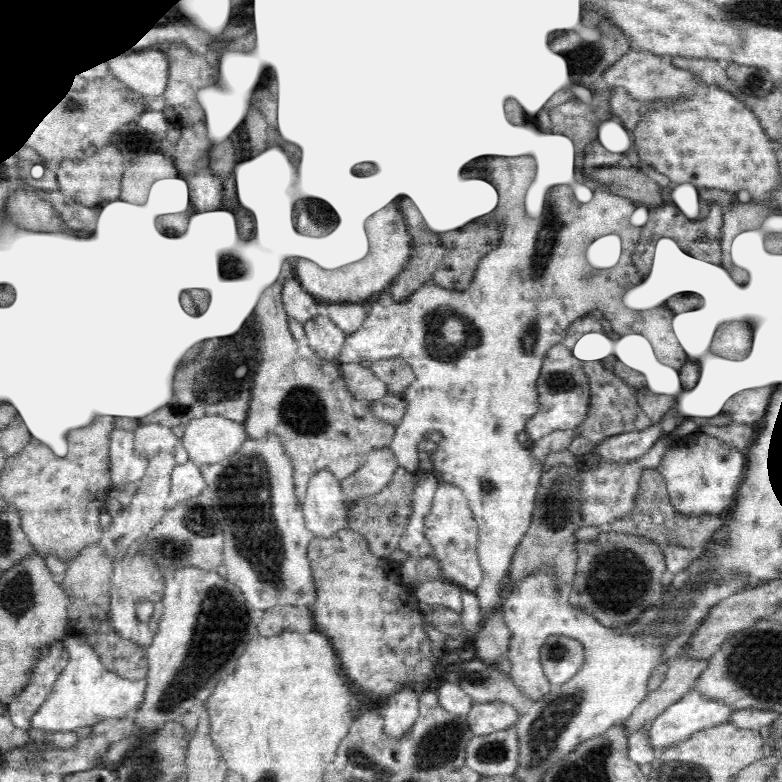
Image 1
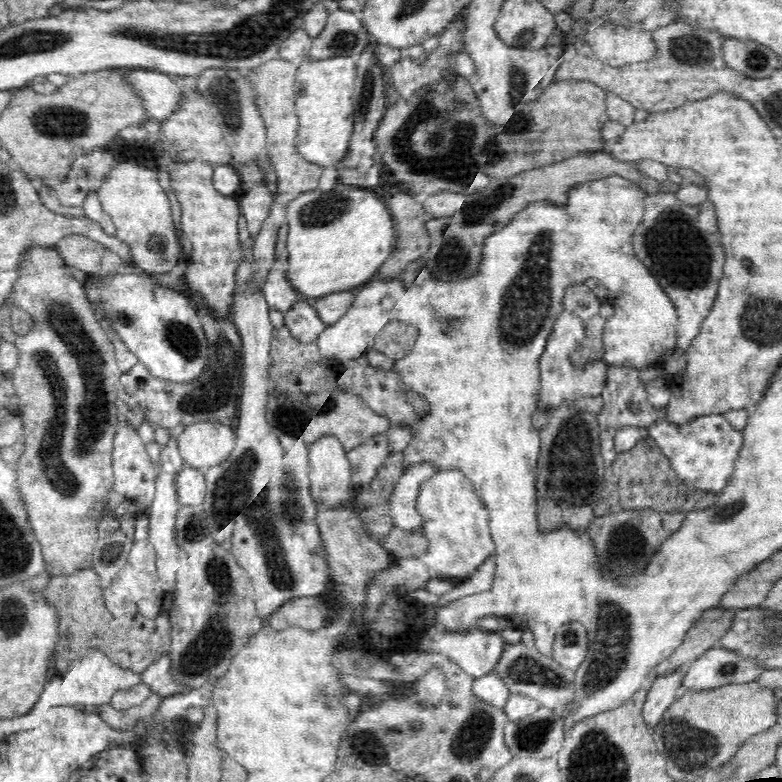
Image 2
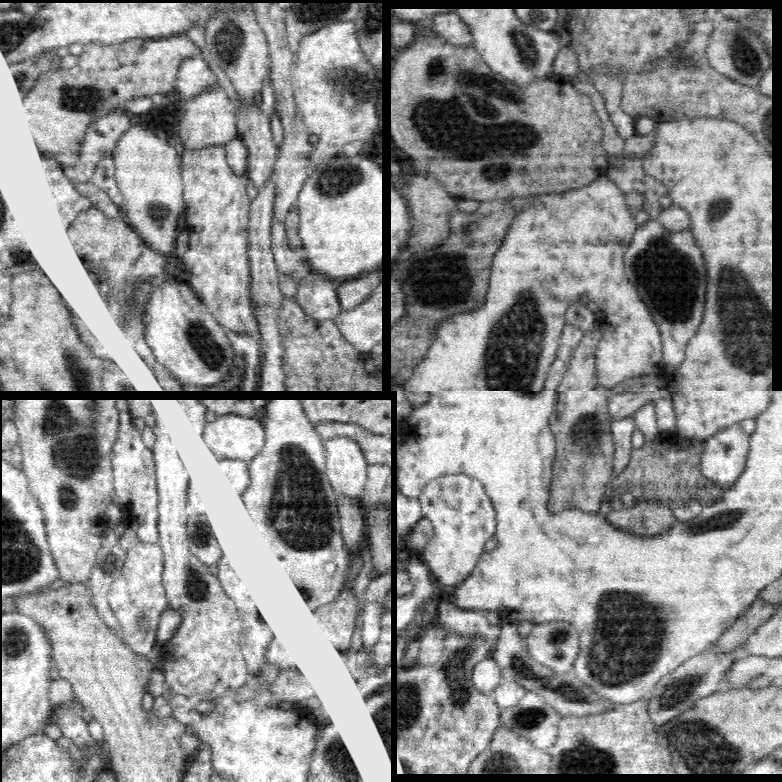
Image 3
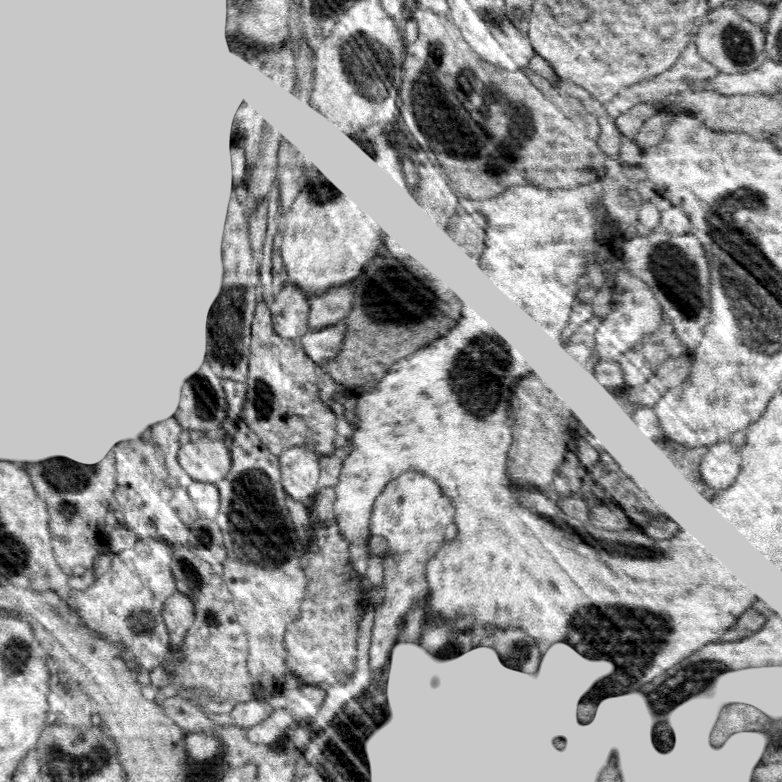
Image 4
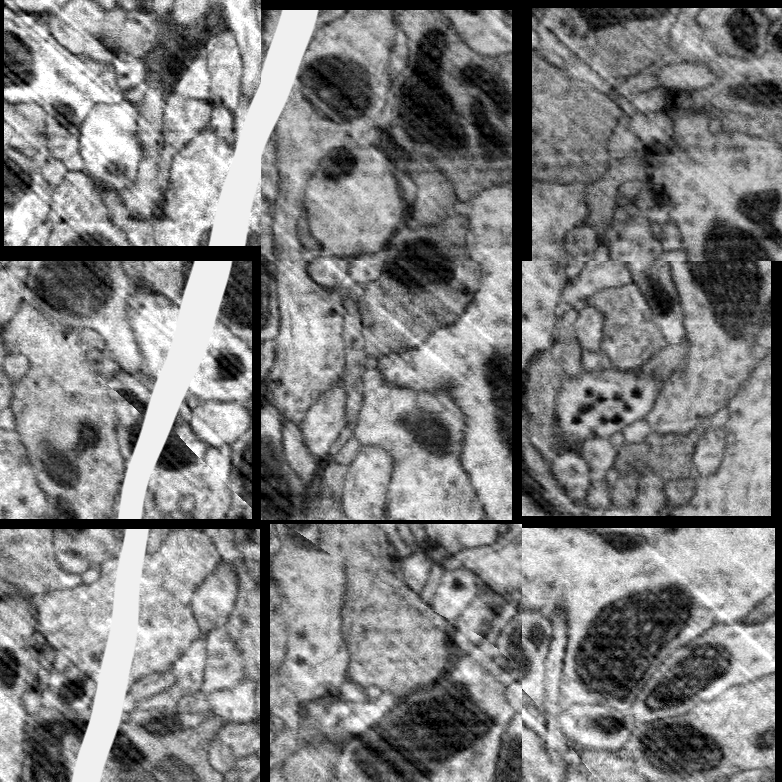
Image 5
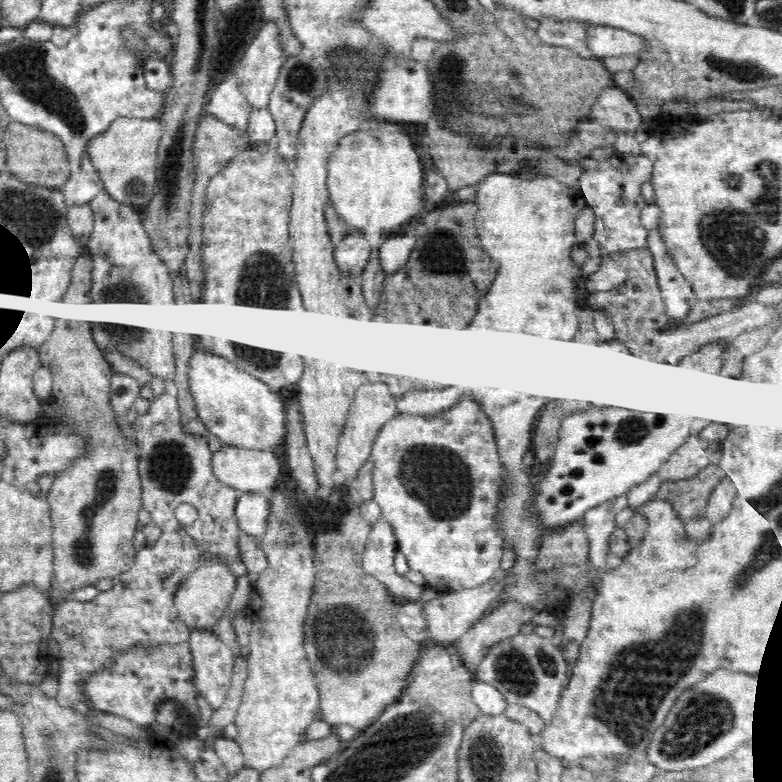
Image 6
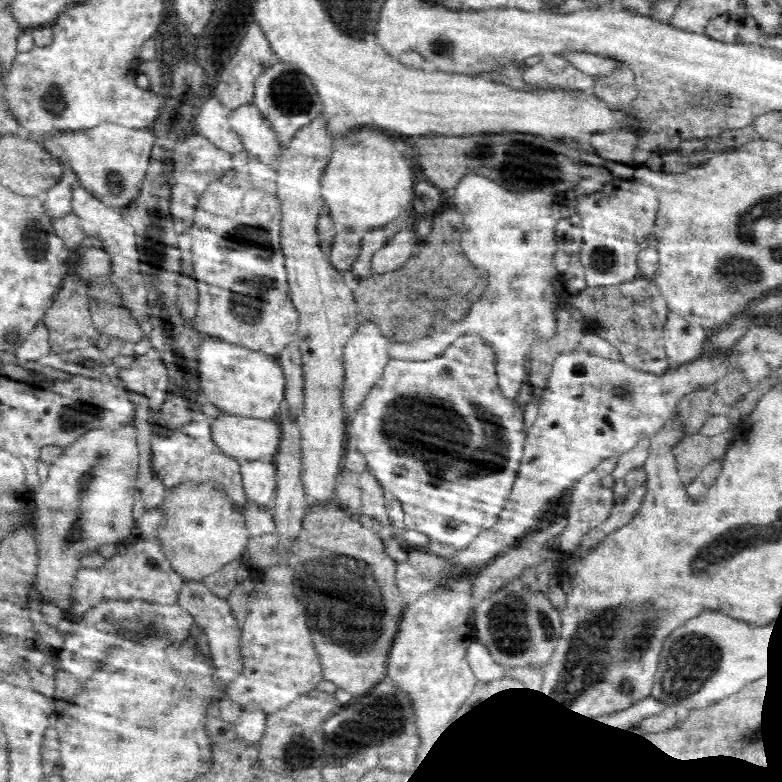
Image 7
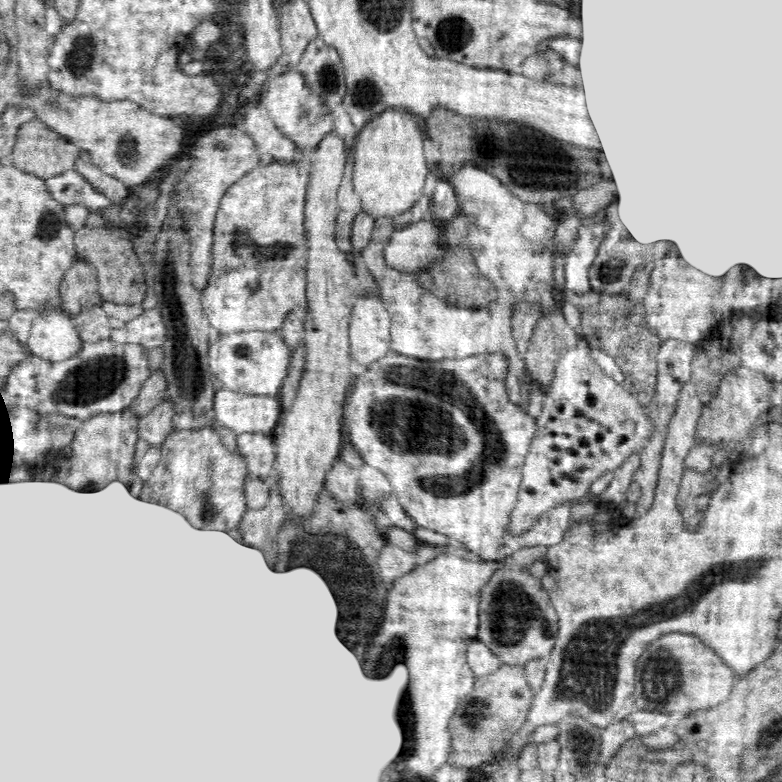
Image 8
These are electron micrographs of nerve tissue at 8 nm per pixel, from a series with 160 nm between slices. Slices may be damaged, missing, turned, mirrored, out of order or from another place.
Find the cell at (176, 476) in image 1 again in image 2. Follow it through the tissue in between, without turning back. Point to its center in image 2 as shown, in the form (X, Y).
(193, 489)

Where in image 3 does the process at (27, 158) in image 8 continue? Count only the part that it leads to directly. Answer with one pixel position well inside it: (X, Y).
(57, 113)

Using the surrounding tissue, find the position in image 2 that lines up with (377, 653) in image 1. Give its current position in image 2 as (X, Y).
(392, 651)

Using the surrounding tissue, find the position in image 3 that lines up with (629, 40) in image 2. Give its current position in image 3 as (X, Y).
(624, 52)

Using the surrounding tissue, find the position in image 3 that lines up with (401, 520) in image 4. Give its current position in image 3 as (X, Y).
(449, 507)

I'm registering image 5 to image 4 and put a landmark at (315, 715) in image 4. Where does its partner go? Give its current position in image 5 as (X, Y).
(366, 713)

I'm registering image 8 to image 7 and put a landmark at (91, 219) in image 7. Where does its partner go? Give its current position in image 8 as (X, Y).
(107, 198)

